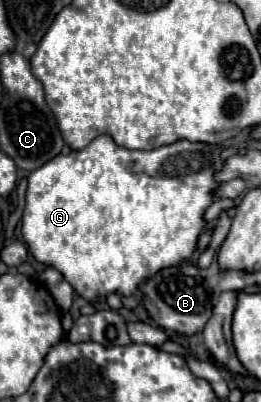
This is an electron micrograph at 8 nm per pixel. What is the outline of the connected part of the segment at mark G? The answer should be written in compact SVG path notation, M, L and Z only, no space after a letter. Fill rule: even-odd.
M99 135L95 137L85 149L81 151L71 151L69 155L57 155L51 161L47 161L43 167L35 169L29 177L27 177L27 195L25 195L25 209L23 209L23 221L21 221L21 233L23 239L29 247L29 253L33 253L33 257L43 263L43 265L51 265L55 267L65 281L87 301L103 301L103 297L107 293L119 293L119 295L133 295L137 291L137 287L149 279L151 275L155 275L157 271L177 265L183 259L189 259L191 253L197 247L197 237L201 235L201 231L205 229L207 221L205 221L205 211L209 209L209 205L215 201L213 191L219 187L219 183L213 179L213 175L223 169L223 159L221 159L221 145L215 145L215 161L213 161L213 145L209 143L193 143L187 139L179 139L171 145L161 145L157 149L151 151L131 151L125 147L119 147L109 135Z

